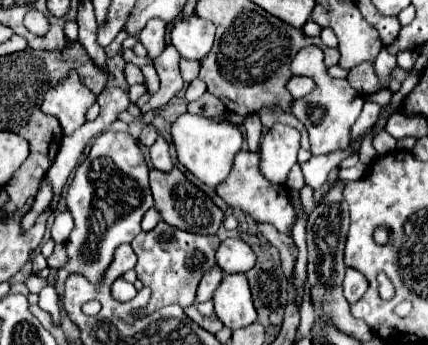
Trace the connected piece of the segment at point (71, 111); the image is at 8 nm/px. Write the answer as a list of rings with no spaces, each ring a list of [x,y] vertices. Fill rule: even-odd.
[[[70,71],[68,79],[64,79],[58,87],[50,89],[44,97],[42,111],[54,115],[64,135],[72,135],[78,127],[86,123],[86,111],[96,101],[96,95],[92,95],[78,79],[74,71]]]

